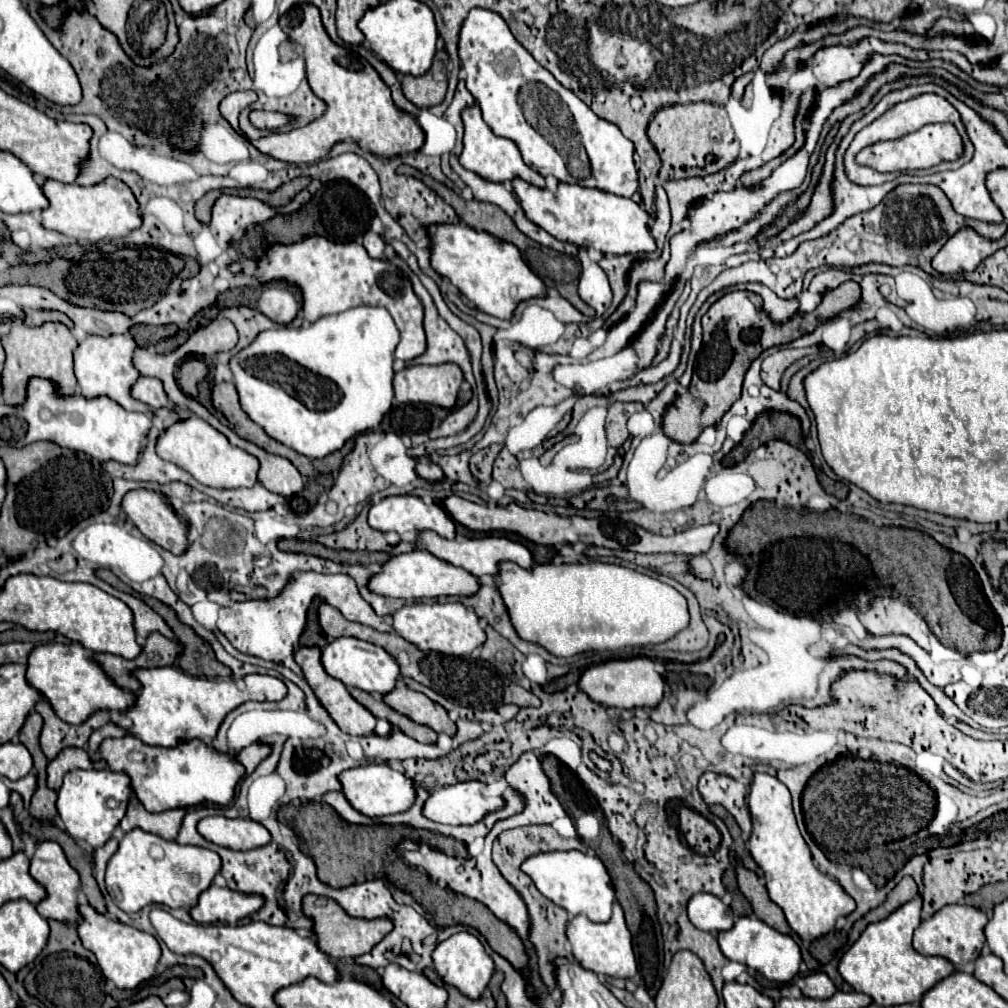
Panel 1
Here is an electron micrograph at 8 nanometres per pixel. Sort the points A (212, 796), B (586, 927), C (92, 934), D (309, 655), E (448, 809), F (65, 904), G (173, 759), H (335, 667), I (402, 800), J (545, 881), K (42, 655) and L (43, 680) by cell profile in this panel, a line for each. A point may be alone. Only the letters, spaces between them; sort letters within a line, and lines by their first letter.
A G
B
C
D
E
F
H
I
J
K L

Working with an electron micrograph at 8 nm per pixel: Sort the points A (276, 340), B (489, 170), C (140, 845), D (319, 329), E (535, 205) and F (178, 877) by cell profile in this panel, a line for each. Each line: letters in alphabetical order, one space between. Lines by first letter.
A D
B
C F
E

